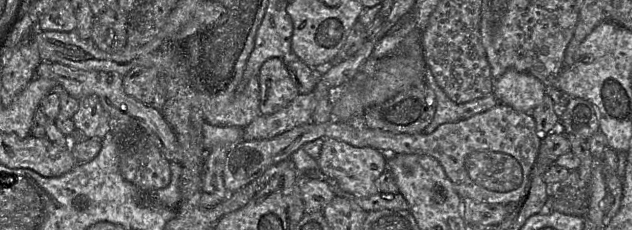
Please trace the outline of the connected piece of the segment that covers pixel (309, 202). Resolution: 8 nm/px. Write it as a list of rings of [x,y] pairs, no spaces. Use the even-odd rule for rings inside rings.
[[[299,174],[299,187],[305,213],[322,211],[334,198],[331,181],[326,177]]]

